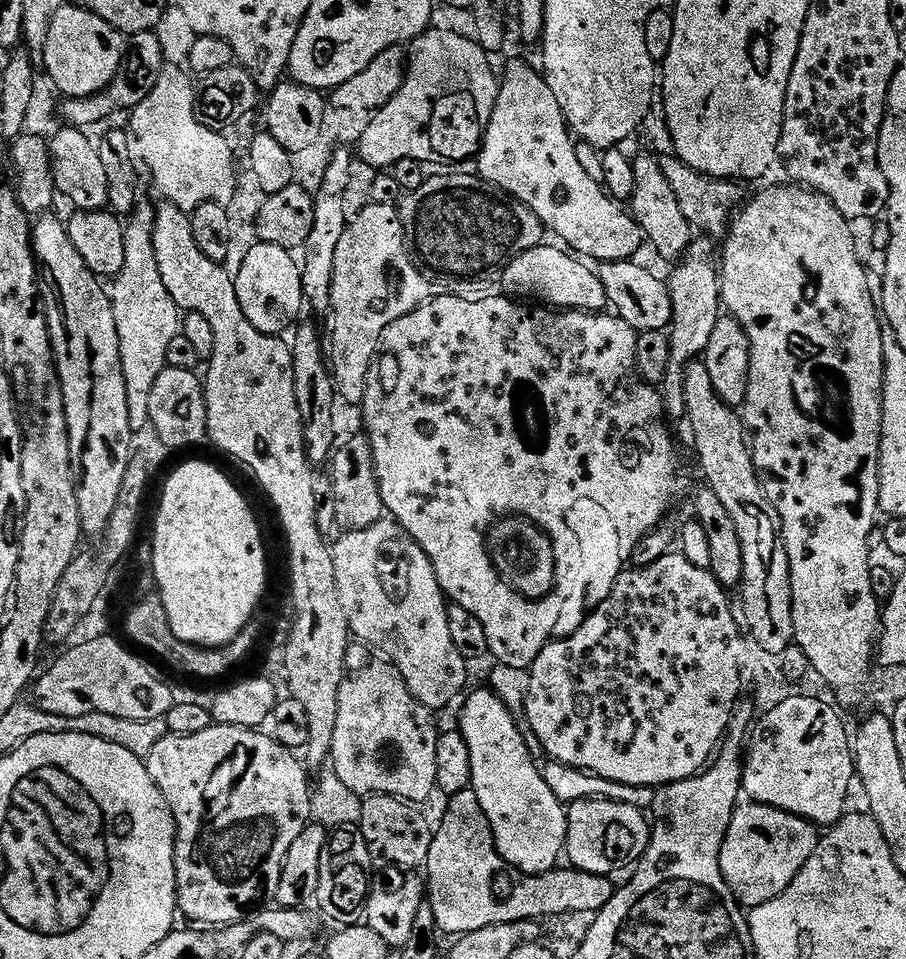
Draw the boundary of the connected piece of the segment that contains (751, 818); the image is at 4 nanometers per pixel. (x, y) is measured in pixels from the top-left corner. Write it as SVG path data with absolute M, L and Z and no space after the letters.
M748 802L737 807L720 847L720 869L736 901L751 910L778 898L820 844L818 828L800 816Z

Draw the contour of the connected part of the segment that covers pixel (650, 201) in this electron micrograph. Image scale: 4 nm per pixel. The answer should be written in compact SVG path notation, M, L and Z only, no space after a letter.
M655 155L635 157L631 161L634 172L634 190L630 199L630 215L636 221L644 239L664 260L679 261L684 252L692 244L694 229L686 222L682 214L682 206L674 198L670 184L666 182L666 174L662 174L659 159Z

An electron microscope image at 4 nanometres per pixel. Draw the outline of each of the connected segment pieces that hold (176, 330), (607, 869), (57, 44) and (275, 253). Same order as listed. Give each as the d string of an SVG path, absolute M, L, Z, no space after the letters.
M141 207L131 213L124 229L126 238L126 262L110 284L114 326L118 330L122 374L126 378L126 406L130 410L130 426L140 434L149 427L150 390L154 381L166 366L166 349L175 336L182 332L182 312L170 298L166 286L162 286L156 269L156 255L152 241L154 212L151 207Z
M579 800L567 805L568 813L568 843L566 845L566 860L577 872L589 872L595 876L615 877L615 872L623 868L631 869L644 857L648 848L650 835L650 820L641 809L626 806L622 802L609 800Z
M60 6L55 9L49 22L49 37L46 38L42 61L53 86L65 92L65 97L85 97L101 92L116 77L125 51L125 33L98 18L98 14L86 8Z
M259 242L253 245L245 254L240 269L235 269L234 272L236 297L242 306L242 314L246 314L246 318L259 332L268 336L280 336L301 319L300 311L305 311L306 308L300 277L302 268L297 257L295 260L292 257L295 255L287 248Z

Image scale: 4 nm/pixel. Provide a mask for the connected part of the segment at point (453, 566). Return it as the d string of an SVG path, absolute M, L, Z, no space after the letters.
M462 278L455 286L448 286L452 288L446 289L441 296L440 293L433 295L428 303L398 318L384 331L384 335L380 337L378 358L373 360L372 369L368 372L362 411L364 424L368 427L366 435L372 443L374 466L385 513L401 524L414 538L414 542L418 542L418 546L424 548L445 597L451 603L462 606L462 610L470 610L470 614L474 614L474 618L482 622L491 659L496 659L497 665L506 668L528 670L557 631L556 616L560 612L562 598L559 594L553 594L542 600L528 600L501 580L492 564L492 555L488 553L486 543L486 533L492 527L494 517L503 518L509 514L524 516L549 536L556 559L556 588L563 590L570 586L568 543L572 540L568 528L564 528L566 502L575 502L576 496L589 496L615 516L640 516L639 531L651 532L667 517L664 515L671 510L672 503L676 500L676 491L680 488L680 460L676 457L676 444L672 441L672 432L668 429L670 424L664 415L664 400L653 385L640 379L636 371L636 330L615 314L556 311L547 306L529 306L504 294L495 296L490 281L488 278Z

